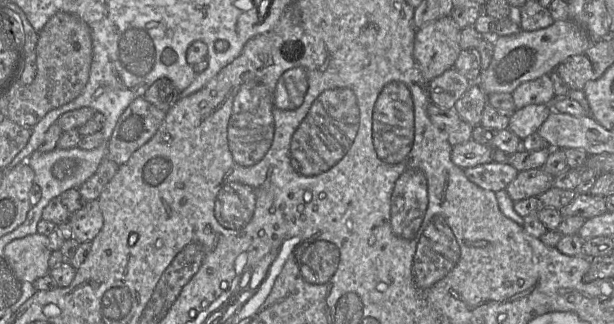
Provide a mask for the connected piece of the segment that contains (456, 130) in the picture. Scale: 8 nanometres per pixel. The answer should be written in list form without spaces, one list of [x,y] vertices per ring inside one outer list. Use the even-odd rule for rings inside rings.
[[[431,102],[428,115],[433,124],[448,135],[448,141],[453,147],[472,138],[473,127],[461,119],[454,109],[442,109]]]

